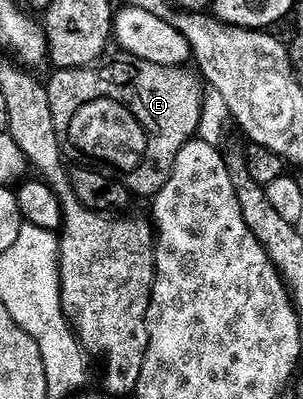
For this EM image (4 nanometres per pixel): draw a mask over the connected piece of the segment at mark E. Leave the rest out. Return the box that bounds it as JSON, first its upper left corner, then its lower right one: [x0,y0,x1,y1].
[45,58,205,198]

